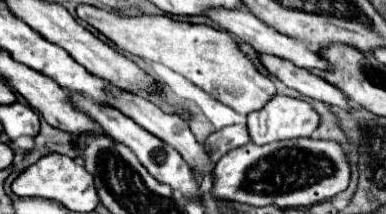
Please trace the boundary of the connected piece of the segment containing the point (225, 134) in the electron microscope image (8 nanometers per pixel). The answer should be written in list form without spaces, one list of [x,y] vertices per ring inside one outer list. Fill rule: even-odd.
[[[231,125],[231,127],[223,127],[215,133],[211,133],[205,141],[205,149],[209,153],[209,159],[213,163],[217,163],[227,151],[243,147],[247,143],[249,143],[247,127],[245,125]]]

